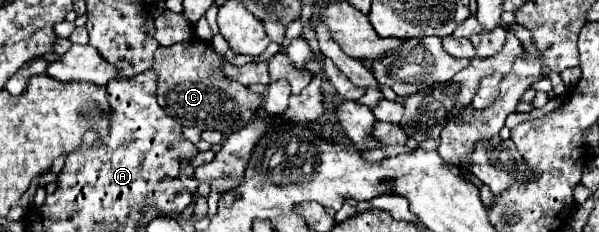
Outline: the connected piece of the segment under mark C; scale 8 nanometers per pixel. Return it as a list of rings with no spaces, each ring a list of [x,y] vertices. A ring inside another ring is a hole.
[[[197,37],[171,47],[159,47],[153,63],[153,71],[157,73],[157,103],[161,103],[167,115],[179,117],[183,127],[217,129],[223,135],[241,129],[261,107],[263,95],[251,93],[241,83],[229,83],[229,79],[221,77],[217,71],[219,67],[221,57],[215,53],[211,43],[205,43]]]

